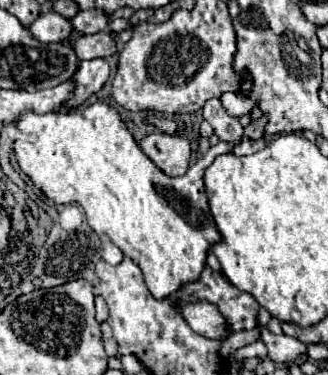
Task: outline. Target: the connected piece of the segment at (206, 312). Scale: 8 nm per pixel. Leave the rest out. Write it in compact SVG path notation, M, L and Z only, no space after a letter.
M188 303L180 307L180 313L188 321L188 325L210 339L226 337L226 321L220 311L210 303Z

